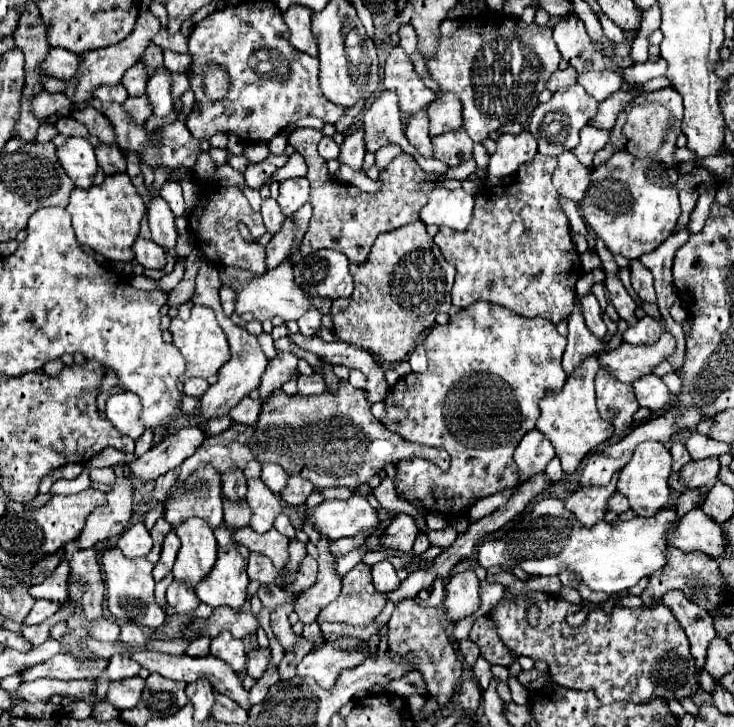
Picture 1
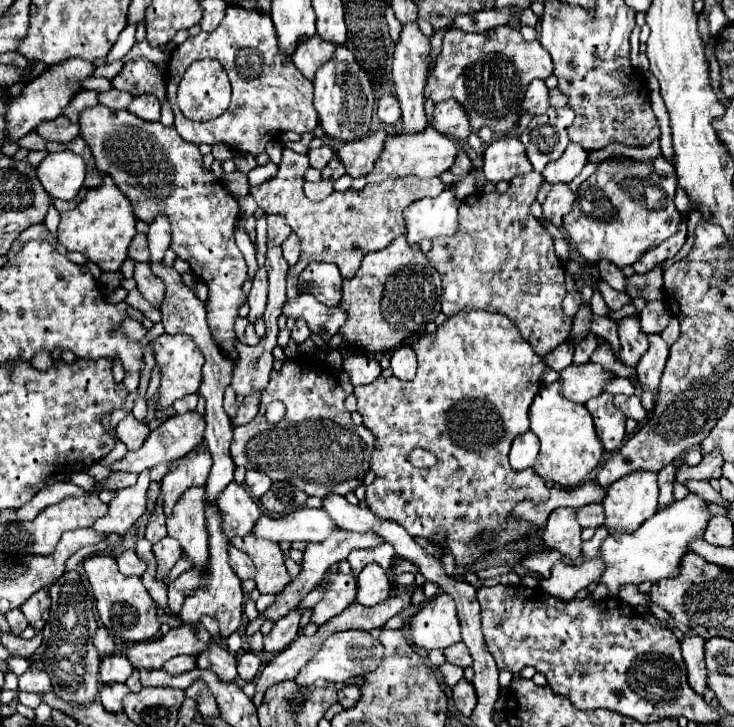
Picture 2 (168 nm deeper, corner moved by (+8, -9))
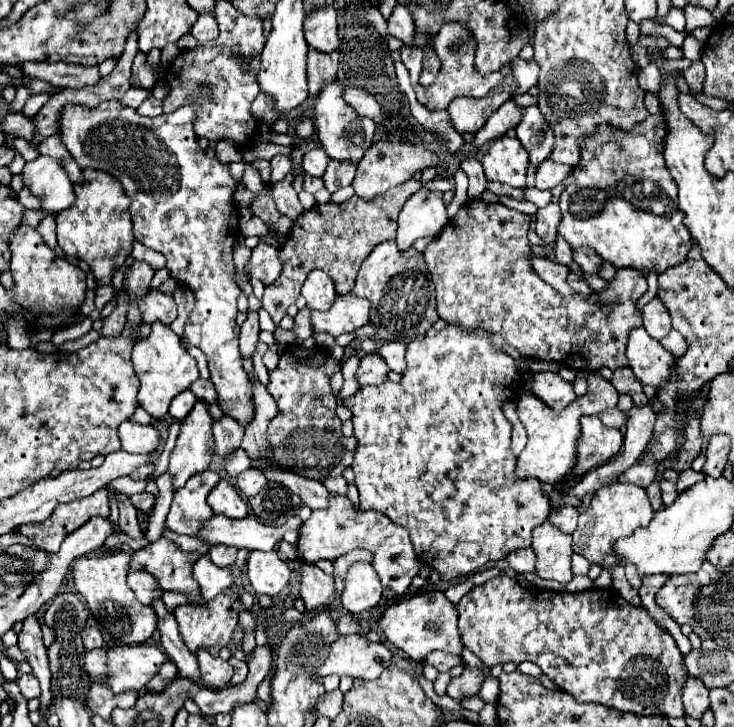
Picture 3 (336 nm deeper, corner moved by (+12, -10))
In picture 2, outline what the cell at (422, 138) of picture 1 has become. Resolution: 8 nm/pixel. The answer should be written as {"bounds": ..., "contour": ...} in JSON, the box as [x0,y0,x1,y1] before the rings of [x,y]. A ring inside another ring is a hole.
{"bounds":[392,21,430,135],"contour":[[[408,21],[402,25],[392,63],[394,89],[402,105],[402,135],[416,135],[428,127],[428,119],[424,111],[424,85],[428,77],[428,67],[430,67],[430,37],[426,37],[420,31],[418,21]]]}

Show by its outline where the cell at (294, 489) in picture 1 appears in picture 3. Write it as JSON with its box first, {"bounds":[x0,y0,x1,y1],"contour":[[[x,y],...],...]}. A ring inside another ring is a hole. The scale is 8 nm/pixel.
{"bounds":[248,482,302,524],"contour":[[[268,482],[266,488],[260,490],[260,494],[252,496],[248,502],[252,506],[254,516],[258,516],[264,524],[274,524],[280,516],[292,512],[294,508],[298,508],[302,504],[300,496],[296,496],[288,488],[272,484],[272,482]]]}

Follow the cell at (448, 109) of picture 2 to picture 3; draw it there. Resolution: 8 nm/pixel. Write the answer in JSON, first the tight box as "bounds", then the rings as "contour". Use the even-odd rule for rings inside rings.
{"bounds":[448,82,514,134],"contour":[[[502,82],[496,88],[492,88],[484,98],[456,98],[452,106],[448,106],[454,128],[460,134],[480,130],[486,118],[512,98],[512,92],[514,92],[514,86],[508,82]]]}

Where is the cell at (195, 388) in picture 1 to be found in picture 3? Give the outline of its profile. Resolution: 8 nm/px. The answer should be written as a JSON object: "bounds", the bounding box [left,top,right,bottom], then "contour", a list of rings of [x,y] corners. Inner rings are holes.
{"bounds":[170,390,196,420],"contour":[[[184,390],[184,394],[178,394],[172,400],[172,404],[170,404],[170,416],[174,420],[182,420],[192,410],[194,402],[196,402],[196,396],[190,390]]]}

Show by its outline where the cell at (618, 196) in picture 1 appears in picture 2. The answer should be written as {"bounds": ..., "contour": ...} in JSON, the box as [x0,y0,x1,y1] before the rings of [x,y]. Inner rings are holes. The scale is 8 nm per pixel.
{"bounds":[564,157,680,267],"contour":[[[658,157],[656,161],[642,161],[640,165],[642,169],[638,171],[638,167],[630,165],[602,163],[600,171],[590,175],[578,187],[574,209],[564,215],[564,227],[568,241],[576,245],[586,261],[596,263],[600,259],[608,259],[618,267],[626,267],[636,263],[642,253],[654,249],[676,233],[680,211],[674,205],[674,167],[666,163],[664,157]]]}

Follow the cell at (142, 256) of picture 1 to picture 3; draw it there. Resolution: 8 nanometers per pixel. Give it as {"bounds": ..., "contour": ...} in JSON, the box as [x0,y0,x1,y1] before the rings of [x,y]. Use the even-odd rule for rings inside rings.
{"bounds":[140,290,176,326],"contour":[[[150,290],[144,298],[140,298],[140,312],[146,324],[162,322],[168,326],[176,318],[176,302],[160,290]]]}

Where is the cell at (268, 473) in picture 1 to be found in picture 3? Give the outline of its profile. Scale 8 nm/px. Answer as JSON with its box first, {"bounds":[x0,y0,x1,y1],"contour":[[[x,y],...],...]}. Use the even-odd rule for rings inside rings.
{"bounds":[236,468,268,496],"contour":[[[248,468],[236,478],[238,490],[242,490],[246,496],[256,496],[266,486],[266,482],[268,480],[264,478],[264,474],[260,474],[260,470],[256,468]]]}

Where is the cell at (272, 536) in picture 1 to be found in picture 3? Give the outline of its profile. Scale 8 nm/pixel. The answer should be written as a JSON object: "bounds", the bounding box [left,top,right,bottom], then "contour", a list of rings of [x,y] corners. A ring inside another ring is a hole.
{"bounds":[246,550,290,596],"contour":[[[276,550],[250,552],[246,564],[248,564],[248,578],[256,594],[278,596],[282,588],[290,582],[290,568],[278,556]]]}

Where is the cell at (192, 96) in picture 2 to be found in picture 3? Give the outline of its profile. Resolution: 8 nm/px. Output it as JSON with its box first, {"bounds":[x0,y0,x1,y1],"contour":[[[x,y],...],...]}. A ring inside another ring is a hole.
{"bounds":[60,100,254,428],"contour":[[[118,100],[102,102],[96,108],[68,104],[60,112],[60,136],[80,168],[104,170],[120,178],[132,202],[130,214],[136,240],[162,252],[172,278],[194,292],[196,304],[186,320],[182,342],[206,354],[210,380],[218,392],[216,404],[246,428],[254,418],[254,404],[238,350],[236,298],[240,288],[234,282],[232,262],[234,234],[238,234],[238,210],[232,196],[240,180],[234,180],[226,164],[206,156],[198,146],[192,118],[192,104],[156,118],[138,116],[136,110]]]}

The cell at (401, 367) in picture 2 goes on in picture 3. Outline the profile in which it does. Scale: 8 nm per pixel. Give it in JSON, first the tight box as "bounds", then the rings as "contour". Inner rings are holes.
{"bounds":[378,342,406,372],"contour":[[[388,342],[384,344],[378,354],[388,362],[388,366],[394,370],[394,372],[404,372],[406,370],[406,362],[404,362],[404,350],[406,346],[402,342]]]}

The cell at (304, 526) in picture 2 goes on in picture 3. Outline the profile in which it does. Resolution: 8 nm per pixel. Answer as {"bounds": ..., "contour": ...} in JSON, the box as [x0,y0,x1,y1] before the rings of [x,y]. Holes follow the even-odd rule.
{"bounds":[198,514,302,550],"contour":[[[222,514],[212,516],[198,530],[198,538],[208,546],[224,544],[246,550],[272,550],[288,530],[296,530],[302,526],[300,516],[290,516],[284,526],[268,526],[262,524],[256,516],[248,516],[242,520],[232,520]]]}

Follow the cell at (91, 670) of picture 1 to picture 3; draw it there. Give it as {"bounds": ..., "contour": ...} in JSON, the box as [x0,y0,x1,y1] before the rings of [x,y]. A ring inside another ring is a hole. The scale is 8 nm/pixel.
{"bounds":[18,674,40,700],"contour":[[[22,674],[18,678],[18,686],[20,686],[20,692],[26,700],[32,700],[32,698],[38,698],[40,696],[40,686],[38,686],[38,680],[32,676],[32,674]]]}

